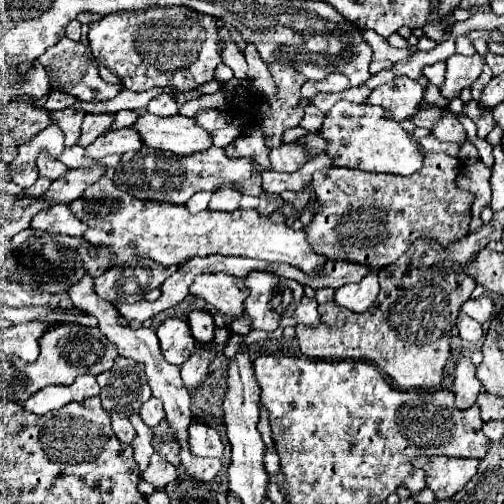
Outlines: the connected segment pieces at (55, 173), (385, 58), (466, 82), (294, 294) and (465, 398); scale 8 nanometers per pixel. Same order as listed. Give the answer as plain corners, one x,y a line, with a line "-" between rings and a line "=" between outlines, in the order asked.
41,150
37,156
37,168
39,168
39,176
49,178
49,180
57,180
65,176
65,172
69,170
61,160
49,156
45,150
=
361,30
361,38
371,46
373,50
373,58
371,58
371,76
375,76
377,72
381,72
383,68
393,68
399,60
405,60
411,56
409,50
397,50
397,48
391,48
387,44
387,40
383,36
379,36
377,32
373,30
=
453,54
447,58
447,72
445,72
445,82
439,86
441,94
447,100
455,100
461,96
463,88
471,88
473,82
481,76
485,66
485,60
481,54
473,56
461,56
=
253,270
245,278
249,296
245,312
253,320
253,328
273,332
285,314
291,314
303,298
303,286
295,280
281,278
273,272
=
463,356
453,372
453,390
455,390
455,404
457,408
469,408
475,404
477,394
481,392
481,382
475,376
477,366
471,362
469,356

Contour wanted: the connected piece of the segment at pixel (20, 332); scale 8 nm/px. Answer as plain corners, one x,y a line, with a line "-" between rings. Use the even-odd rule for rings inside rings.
27,322
27,324
17,324
9,326
3,332
1,348
9,356
17,356
25,362
33,362
39,356
39,338
41,334
51,326
51,322

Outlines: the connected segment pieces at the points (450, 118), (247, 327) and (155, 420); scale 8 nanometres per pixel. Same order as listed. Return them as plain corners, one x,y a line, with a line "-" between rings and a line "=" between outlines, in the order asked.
453,114
441,116
441,120
433,126
433,136
443,142
453,142
453,144
463,144
467,140
465,128
459,124
459,120
=
239,316
239,318
233,318
233,322
231,322
231,326
229,326
229,330
233,332
233,334
241,334
241,336
247,336
249,332
251,332
251,324
249,324
249,316
=
149,398
145,404
141,404
139,416
143,418
143,422
147,426
157,426
161,420
165,420
165,412
159,408
159,400
157,398

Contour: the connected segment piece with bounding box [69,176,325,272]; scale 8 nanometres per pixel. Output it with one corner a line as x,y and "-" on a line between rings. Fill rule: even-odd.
107,176
89,186
81,198
69,204
69,208
83,224
87,224
83,238
93,244
93,248
109,248
115,254
115,264
125,264
131,258
137,258
137,254
141,258
155,260
161,266
173,266
195,256
209,254
285,262
301,268
303,272
315,272
325,264
325,258
311,250
303,230
293,230
287,224
273,224
271,218
259,210
203,210
199,214
191,214
183,204
167,200
141,200
121,192

